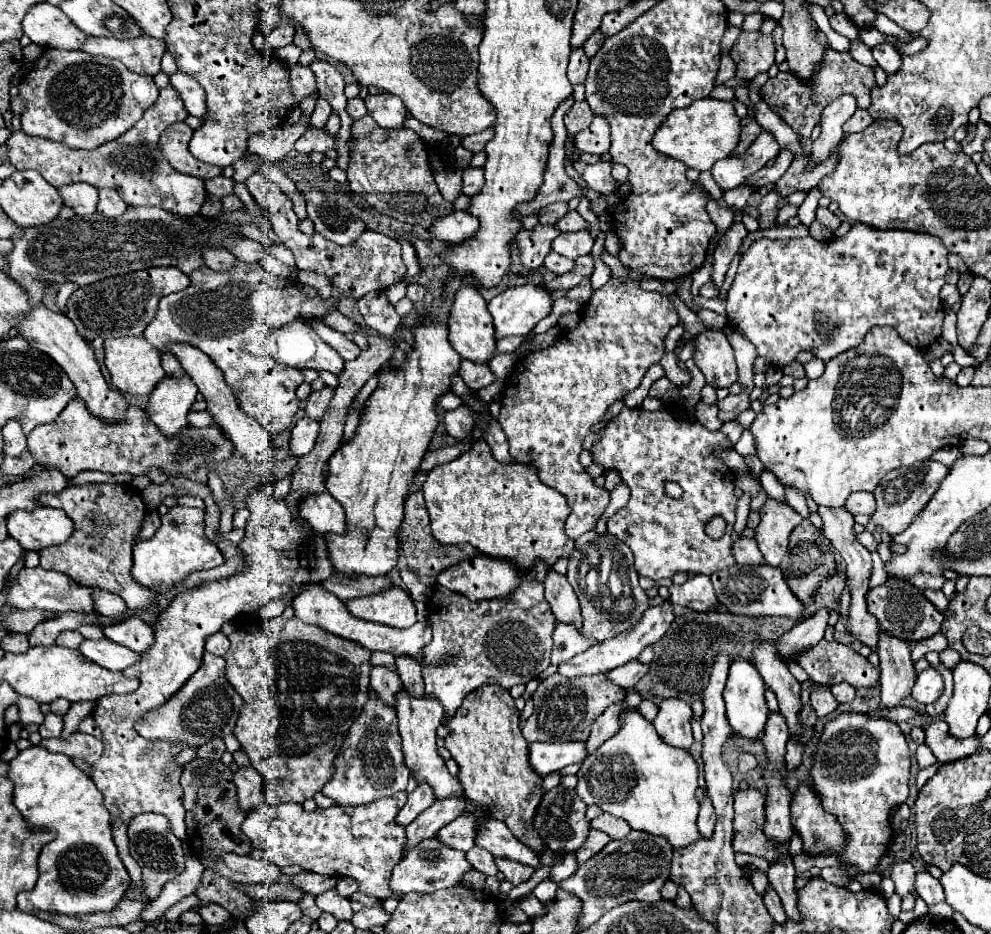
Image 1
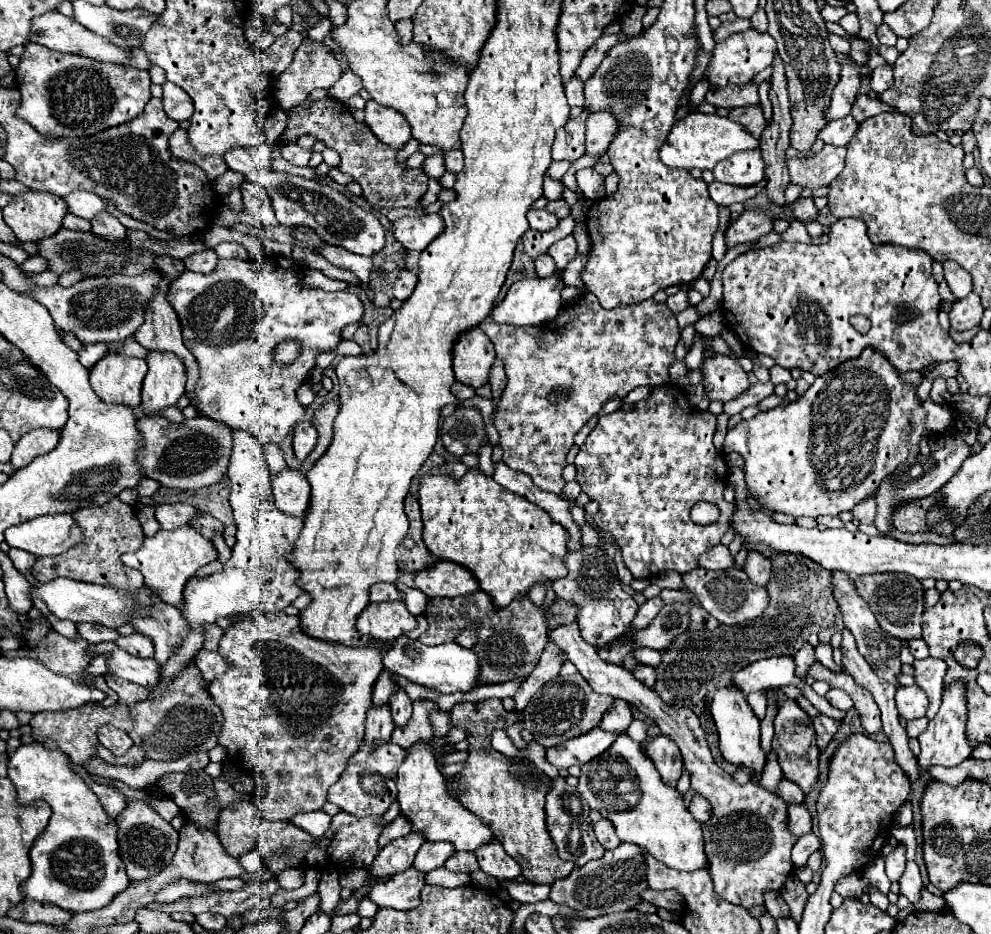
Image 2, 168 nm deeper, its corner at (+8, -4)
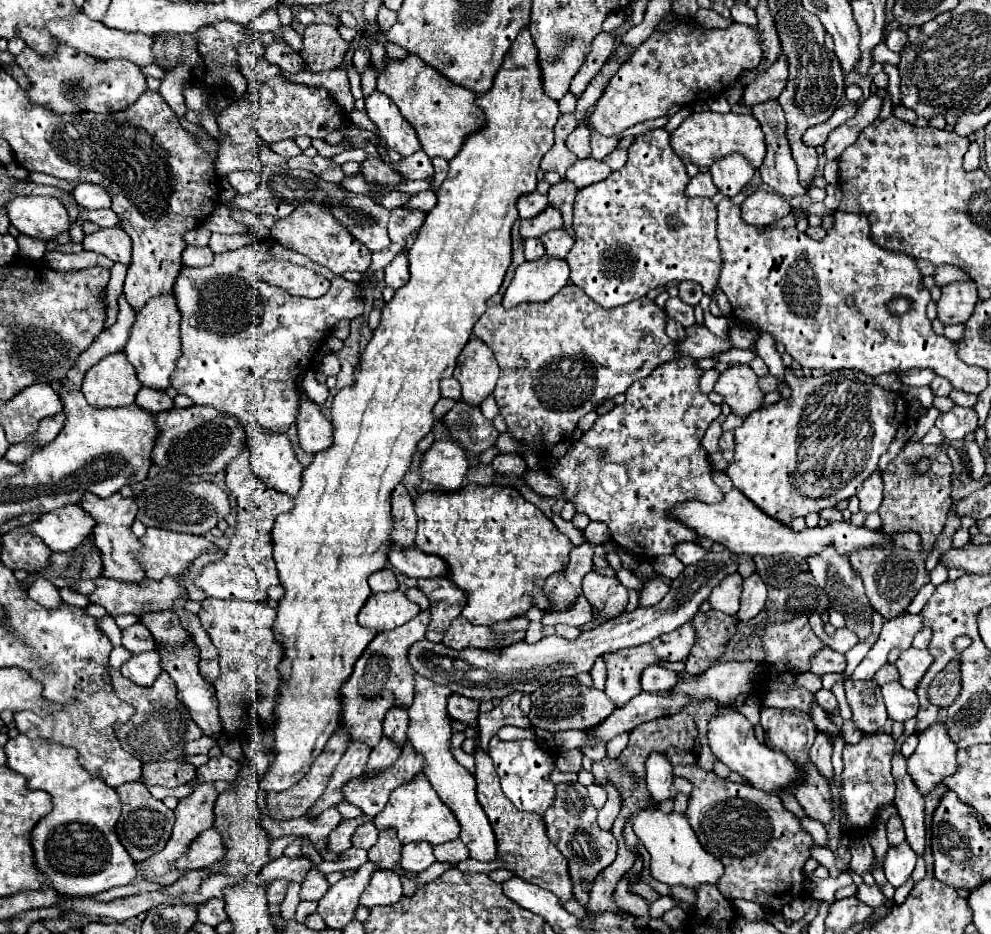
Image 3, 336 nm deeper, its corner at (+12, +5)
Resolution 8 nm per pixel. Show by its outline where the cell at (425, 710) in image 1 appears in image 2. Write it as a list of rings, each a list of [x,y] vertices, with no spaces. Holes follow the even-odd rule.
[[[418,743],[412,745],[412,749],[408,749],[406,753],[408,757],[398,769],[396,785],[400,815],[404,815],[412,823],[412,831],[422,833],[426,841],[448,841],[456,851],[476,851],[480,845],[488,843],[494,837],[488,825],[484,825],[474,813],[458,805],[458,801],[446,793],[446,781],[436,765],[430,745]]]

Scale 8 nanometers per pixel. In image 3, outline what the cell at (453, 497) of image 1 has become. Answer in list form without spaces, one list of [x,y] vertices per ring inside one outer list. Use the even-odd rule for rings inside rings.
[[[468,484],[454,492],[428,490],[414,500],[418,516],[416,546],[426,554],[438,554],[450,566],[450,580],[468,592],[468,602],[462,610],[472,624],[490,626],[512,616],[522,616],[530,606],[548,610],[548,598],[542,596],[542,586],[546,578],[560,572],[568,564],[570,540],[564,536],[554,522],[534,504],[522,498],[522,494],[512,486],[480,486]]]

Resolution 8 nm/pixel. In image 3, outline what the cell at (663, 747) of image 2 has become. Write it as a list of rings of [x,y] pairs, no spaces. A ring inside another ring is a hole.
[[[652,752],[646,760],[646,786],[656,802],[676,796],[674,788],[674,766],[664,752]]]

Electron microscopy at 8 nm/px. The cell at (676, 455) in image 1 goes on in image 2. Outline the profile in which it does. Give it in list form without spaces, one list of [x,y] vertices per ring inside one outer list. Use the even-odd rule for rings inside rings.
[[[664,383],[664,385],[654,385],[650,397],[644,399],[644,401],[634,403],[634,409],[632,409],[632,411],[622,411],[622,409],[618,409],[618,411],[614,411],[614,413],[610,413],[610,415],[600,417],[598,423],[596,423],[596,427],[594,427],[592,433],[588,435],[586,443],[580,447],[580,451],[578,451],[578,455],[576,455],[576,461],[574,461],[576,481],[582,485],[582,491],[584,491],[592,501],[596,501],[596,503],[600,505],[600,509],[598,509],[598,513],[596,513],[596,527],[606,529],[606,531],[610,531],[610,533],[616,537],[616,541],[618,541],[618,545],[620,545],[620,549],[622,549],[624,563],[626,563],[626,567],[630,569],[630,573],[634,575],[634,579],[650,579],[650,577],[658,575],[660,571],[668,571],[668,569],[678,571],[678,573],[686,573],[686,571],[696,569],[696,567],[698,567],[698,557],[700,557],[702,553],[706,553],[710,547],[718,545],[720,539],[722,539],[722,535],[728,531],[728,519],[730,519],[730,515],[732,515],[734,505],[732,505],[732,503],[726,503],[724,497],[722,497],[722,491],[724,491],[724,487],[726,487],[728,467],[726,467],[724,455],[722,455],[722,453],[716,453],[716,447],[714,447],[714,443],[712,443],[714,431],[716,431],[716,415],[712,415],[710,411],[696,411],[696,409],[692,409],[690,403],[688,403],[686,393],[684,393],[678,385],[674,385],[674,383]],[[698,501],[706,501],[706,503],[716,505],[716,507],[720,509],[718,521],[714,521],[714,523],[710,523],[710,525],[694,525],[692,519],[690,519],[690,509],[692,509]]]

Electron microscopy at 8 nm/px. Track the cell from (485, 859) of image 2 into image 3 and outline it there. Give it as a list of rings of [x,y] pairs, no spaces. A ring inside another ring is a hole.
[[[416,674],[416,686],[414,686],[414,702],[408,708],[410,714],[410,728],[408,728],[408,740],[416,748],[416,752],[424,758],[424,776],[430,780],[434,790],[438,792],[440,800],[456,814],[460,822],[460,840],[468,846],[470,858],[492,862],[496,860],[496,836],[494,830],[482,810],[482,806],[476,800],[476,782],[474,776],[454,758],[450,740],[452,740],[452,720],[448,716],[448,698],[452,692],[448,688],[440,688],[438,684],[432,684],[432,680]]]

